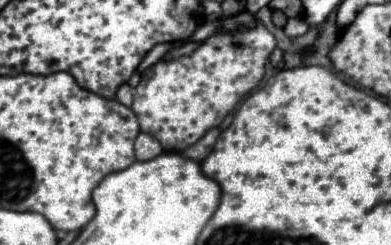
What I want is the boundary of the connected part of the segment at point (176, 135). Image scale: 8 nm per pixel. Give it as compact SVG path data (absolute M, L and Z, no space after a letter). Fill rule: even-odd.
M258 22L254 30L240 32L236 36L232 34L216 34L202 42L202 46L192 52L190 56L182 56L172 62L156 62L152 68L148 68L142 74L140 84L134 88L134 102L132 112L138 118L140 130L154 136L166 152L182 152L194 142L198 142L210 128L220 126L220 122L230 114L240 98L244 98L264 76L264 64L266 58L276 48L274 36Z

